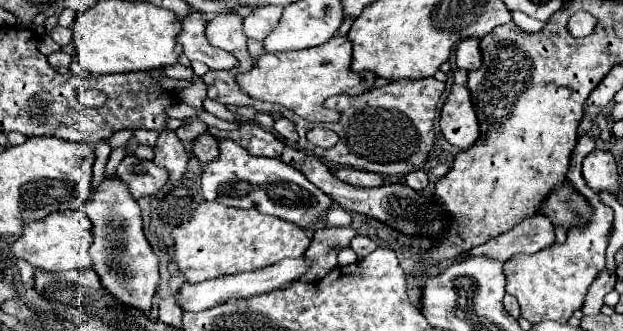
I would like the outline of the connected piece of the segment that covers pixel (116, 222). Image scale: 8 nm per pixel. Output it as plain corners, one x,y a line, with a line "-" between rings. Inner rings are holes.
105,178
103,184
91,194
91,202
85,204
85,212
93,222
93,268
99,274
103,286
111,290
119,302
149,312
153,294
157,290
159,262
143,234
139,204
131,198
123,182

